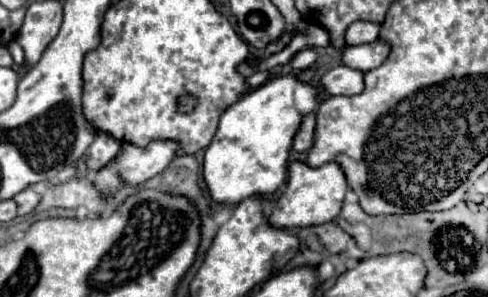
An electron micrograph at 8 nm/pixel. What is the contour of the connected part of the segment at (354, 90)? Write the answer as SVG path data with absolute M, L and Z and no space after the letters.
M337 66L323 74L321 86L329 96L353 96L363 92L363 72L347 66Z

